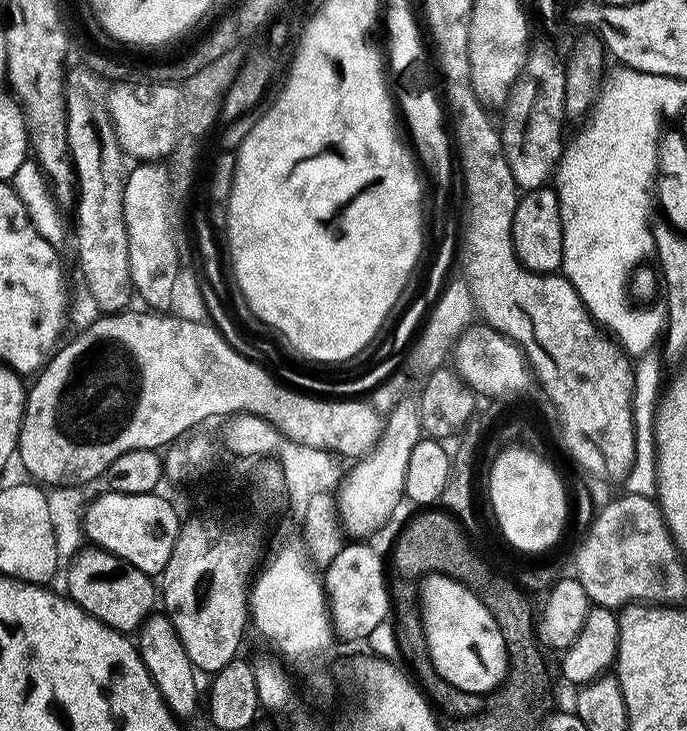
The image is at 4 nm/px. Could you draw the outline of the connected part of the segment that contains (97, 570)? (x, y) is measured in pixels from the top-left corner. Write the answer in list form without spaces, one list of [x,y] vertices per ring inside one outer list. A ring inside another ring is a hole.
[[[92,546],[76,556],[69,571],[67,595],[83,612],[101,620],[107,628],[125,634],[136,634],[141,631],[149,616],[157,611],[156,588],[152,584],[155,584],[153,577],[142,574],[117,556],[111,556]]]

